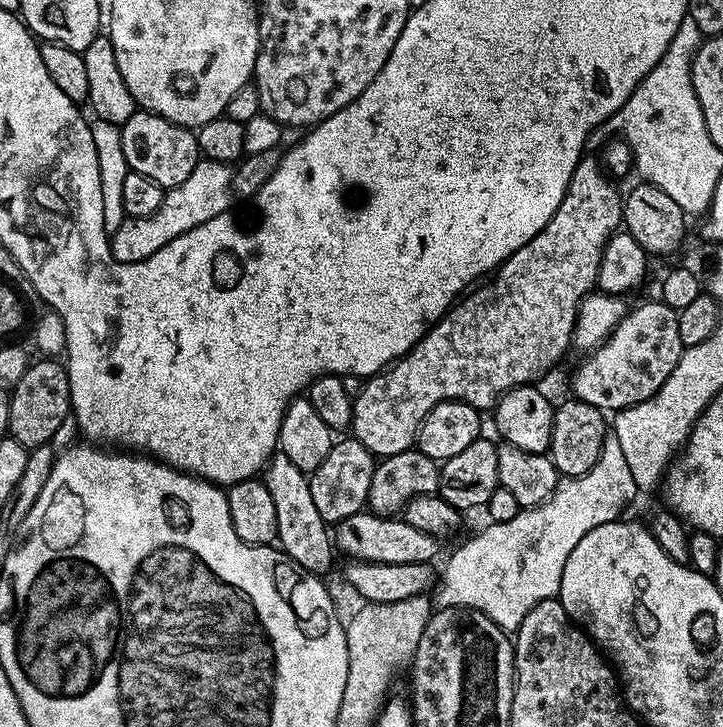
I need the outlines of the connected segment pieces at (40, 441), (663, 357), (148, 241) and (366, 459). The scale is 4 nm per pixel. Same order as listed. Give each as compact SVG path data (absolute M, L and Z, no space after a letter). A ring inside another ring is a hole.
M40 358L37 361L37 364L36 361L29 363L22 378L12 385L8 397L8 436L29 450L51 444L54 430L62 426L72 407L67 367L56 358Z
M662 302L656 304L640 304L633 307L620 320L620 325L609 334L605 340L583 357L584 360L576 368L572 376L571 395L577 400L586 402L590 406L603 410L608 414L615 414L622 408L629 408L638 402L646 402L646 398L653 396L670 378L670 370L678 366L678 358L684 353L685 346L678 335L678 316L676 311Z
M202 158L190 170L190 178L178 186L167 189L162 198L162 206L154 210L146 218L125 218L118 230L110 233L112 256L118 262L142 262L150 258L150 254L158 254L166 242L174 242L178 234L186 234L186 230L194 230L194 226L202 226L202 222L210 222L210 218L218 218L218 214L229 211L233 207L232 190L233 169L229 165Z
M355 438L337 439L332 445L330 454L322 461L322 466L308 476L310 495L314 497L314 506L322 514L324 523L335 526L342 518L350 514L365 511L370 494L370 478L374 478L377 461L372 452L361 446Z

